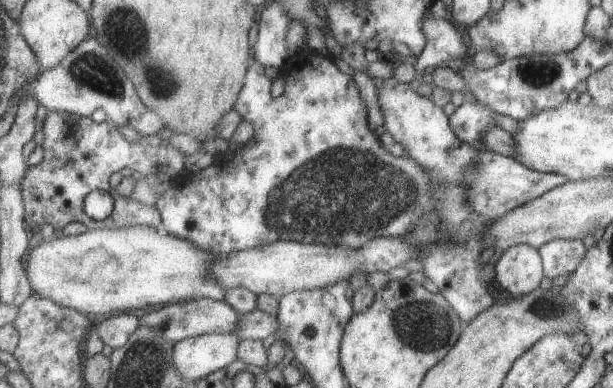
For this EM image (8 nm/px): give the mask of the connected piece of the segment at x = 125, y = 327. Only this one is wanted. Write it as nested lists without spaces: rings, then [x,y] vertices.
[[[124,313],[103,322],[99,332],[105,344],[116,350],[123,348],[130,341],[132,334],[141,327],[142,319],[139,313],[135,316]]]

